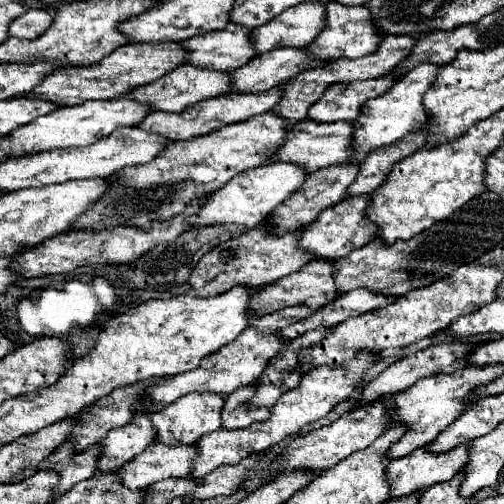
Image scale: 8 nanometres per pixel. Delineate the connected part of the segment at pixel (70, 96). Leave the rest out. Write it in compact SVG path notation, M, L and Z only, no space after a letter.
M175 41L167 43L129 43L115 49L111 55L101 59L97 65L87 67L71 67L71 69L57 69L41 85L37 85L27 97L41 97L49 101L57 101L59 105L81 105L89 99L115 99L133 91L135 87L147 85L151 81L161 79L165 73L177 69L185 63L185 53L177 49Z

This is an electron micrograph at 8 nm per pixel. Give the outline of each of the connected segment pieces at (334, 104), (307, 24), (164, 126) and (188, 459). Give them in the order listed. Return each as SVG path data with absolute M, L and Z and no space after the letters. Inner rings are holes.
M391 71L385 77L367 79L367 81L353 81L353 83L337 83L325 89L323 97L311 105L309 119L313 121L355 121L361 113L365 101L375 99L389 91L397 79L401 79L401 71Z
M303 1L293 9L277 15L261 29L253 29L253 43L257 53L279 47L307 47L325 25L325 3Z
M283 85L275 87L275 89L269 89L265 93L225 93L225 97L213 97L213 99L205 99L181 113L163 113L163 111L155 111L155 113L149 113L149 117L145 117L145 121L141 121L141 127L145 131L151 131L151 133L159 133L159 135L165 135L173 141L179 141L179 139L193 139L193 137L201 137L205 133L211 133L211 131L217 131L217 129L223 129L225 125L233 125L233 123L239 123L239 121L245 121L253 115L259 115L259 113L265 113L265 111L271 111L283 97Z
M149 445L119 469L123 483L129 489L143 489L167 477L187 477L199 457L197 445Z

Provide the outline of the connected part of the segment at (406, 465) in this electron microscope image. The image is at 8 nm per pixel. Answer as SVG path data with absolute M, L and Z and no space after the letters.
M461 443L455 449L445 451L445 453L433 453L429 449L417 449L417 451L405 455L401 459L393 459L387 467L389 483L393 485L391 497L409 495L409 493L419 491L419 489L429 489L435 483L449 481L453 475L457 475L457 471L465 469L467 463L469 463L469 443Z

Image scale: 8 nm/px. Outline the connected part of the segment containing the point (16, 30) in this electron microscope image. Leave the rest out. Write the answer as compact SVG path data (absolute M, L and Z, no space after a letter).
M31 9L29 13L17 17L11 23L9 33L17 39L37 39L41 37L41 33L45 33L45 29L49 29L51 23L53 23L53 17L47 11Z

